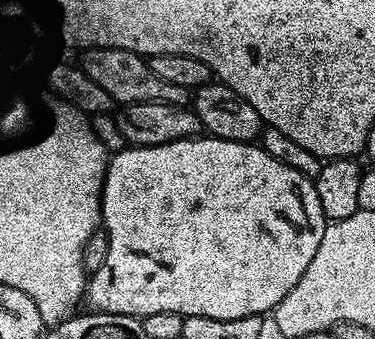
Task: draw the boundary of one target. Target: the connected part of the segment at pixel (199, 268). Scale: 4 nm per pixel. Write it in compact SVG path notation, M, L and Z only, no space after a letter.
M208 135L184 137L162 145L139 145L126 147L108 158L105 166L105 185L101 188L101 225L109 237L107 257L102 266L88 278L87 301L99 313L114 313L143 319L147 315L159 315L159 311L175 311L182 317L203 315L211 319L243 319L247 315L265 315L299 283L303 271L307 271L326 227L323 207L319 207L316 184L310 178L299 175L295 167L279 163L279 159L267 155L260 144L247 141L228 141Z

